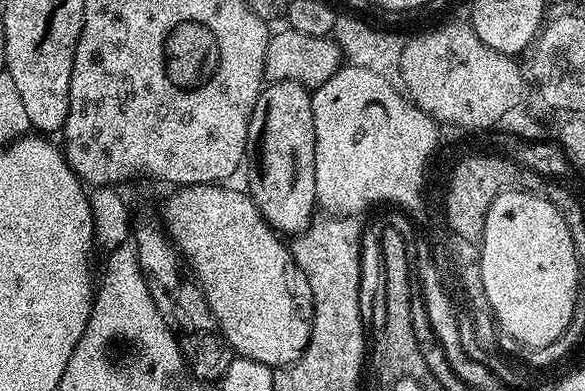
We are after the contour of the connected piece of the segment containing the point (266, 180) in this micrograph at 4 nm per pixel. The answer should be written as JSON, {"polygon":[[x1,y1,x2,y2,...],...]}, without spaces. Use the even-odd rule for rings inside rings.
{"polygon":[[273,81,261,89,252,118,248,124,248,140,251,152,256,152,252,165,256,174,252,177,250,196,264,220,281,235,299,235,307,231,318,213,316,200,316,136,314,135,314,111,312,93,297,81]]}

